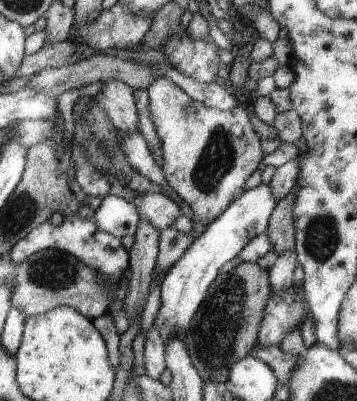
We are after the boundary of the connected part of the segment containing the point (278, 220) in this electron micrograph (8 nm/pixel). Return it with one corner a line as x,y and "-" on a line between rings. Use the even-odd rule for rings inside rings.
296,187
282,200
276,203
271,221
265,235
271,242
271,251
277,255
283,255
294,249
294,203

